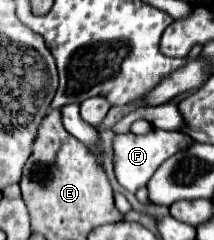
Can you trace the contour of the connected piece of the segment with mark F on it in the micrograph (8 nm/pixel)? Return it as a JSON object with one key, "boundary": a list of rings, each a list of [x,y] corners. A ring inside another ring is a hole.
{"boundary":[[[151,129],[147,135],[133,135],[133,133],[115,135],[113,137],[113,171],[115,171],[119,185],[125,187],[127,191],[135,193],[139,187],[147,185],[147,181],[151,179],[155,169],[165,159],[169,159],[177,151],[183,151],[191,143],[193,143],[193,139],[183,135],[181,131],[163,131],[163,129]]]}

